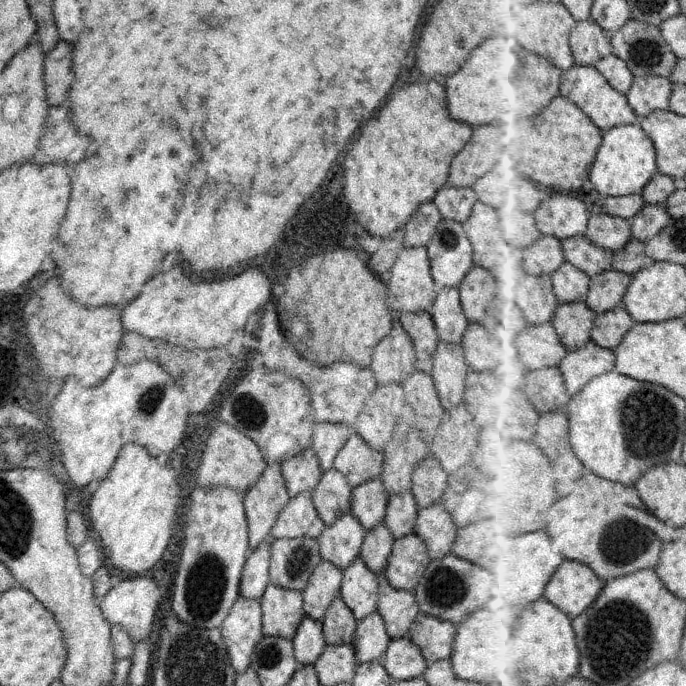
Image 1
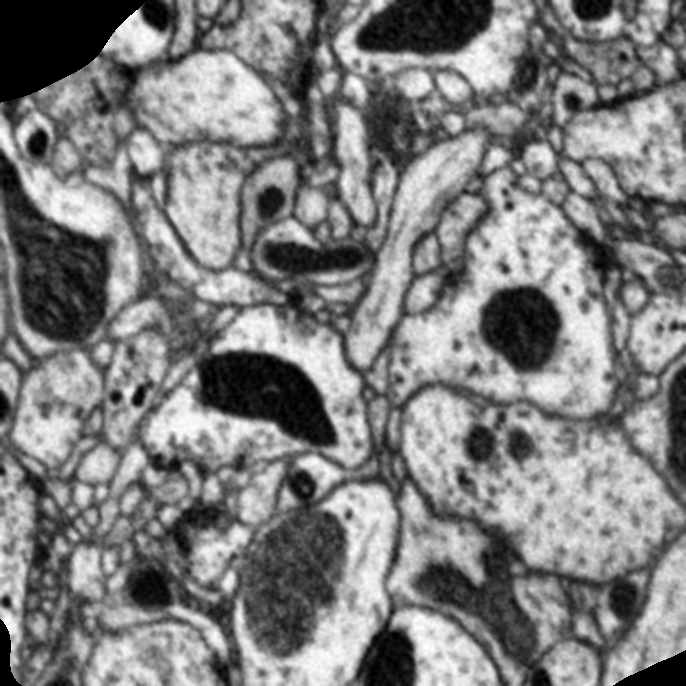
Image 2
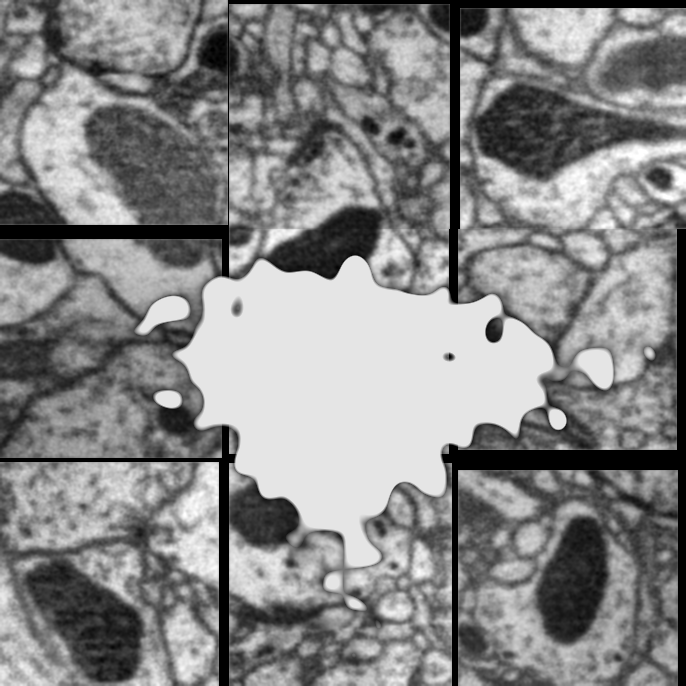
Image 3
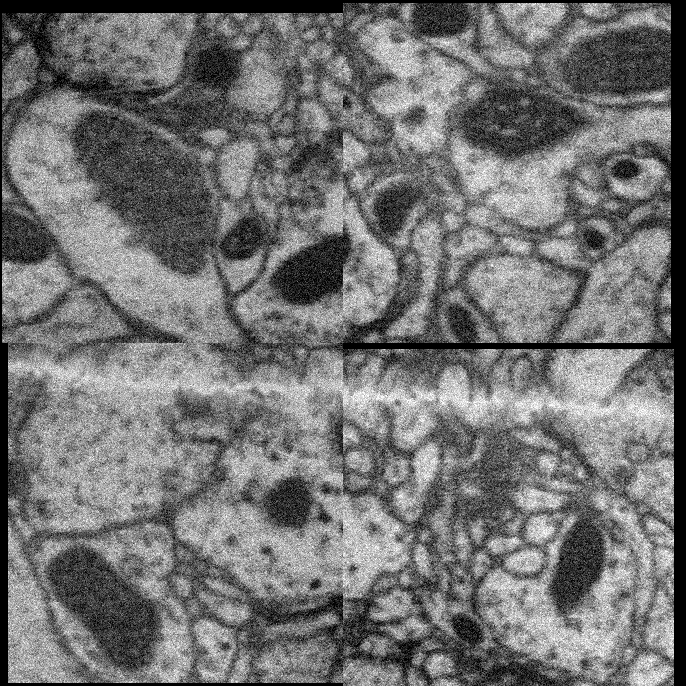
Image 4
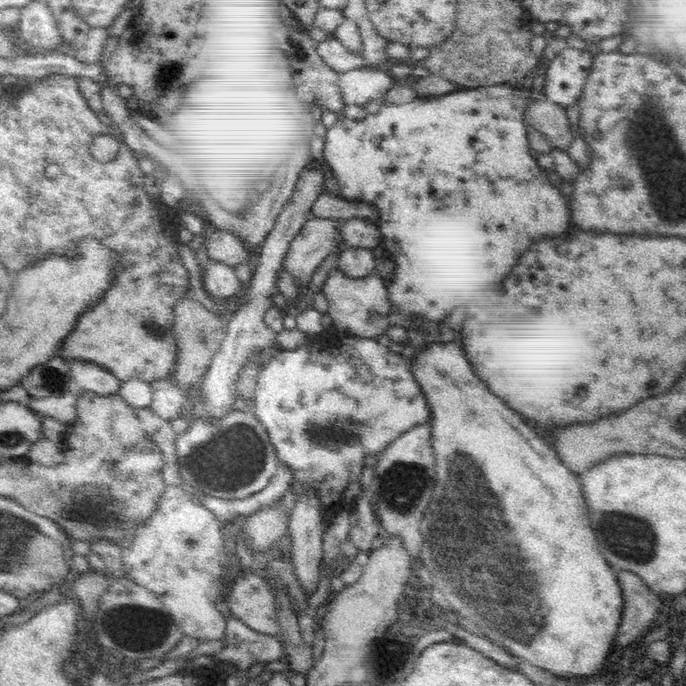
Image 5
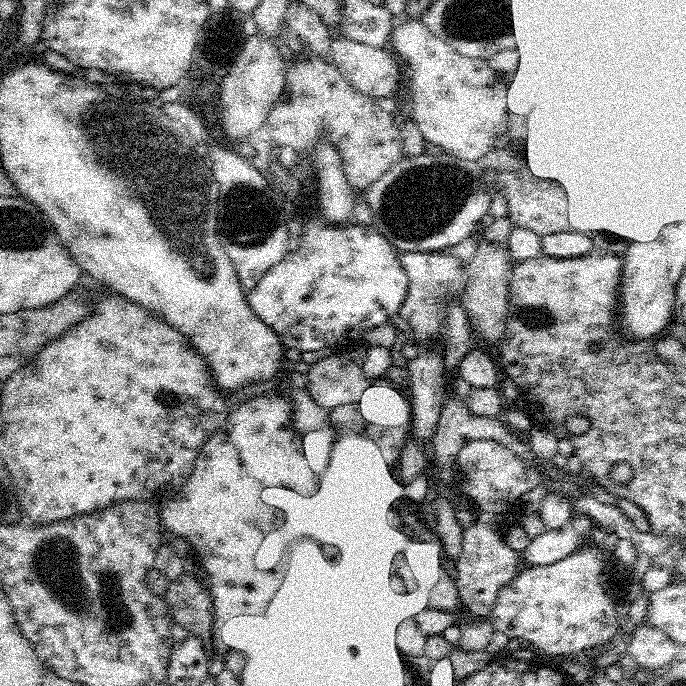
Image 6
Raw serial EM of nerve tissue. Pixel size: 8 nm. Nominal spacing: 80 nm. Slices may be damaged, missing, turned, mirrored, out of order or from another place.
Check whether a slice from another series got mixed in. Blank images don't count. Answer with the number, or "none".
1

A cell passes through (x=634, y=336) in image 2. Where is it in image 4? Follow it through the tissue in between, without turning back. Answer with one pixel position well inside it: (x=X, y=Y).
(x=217, y=646)

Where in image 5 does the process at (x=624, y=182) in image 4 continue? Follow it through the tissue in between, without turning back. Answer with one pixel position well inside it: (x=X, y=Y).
(x=9, y=428)

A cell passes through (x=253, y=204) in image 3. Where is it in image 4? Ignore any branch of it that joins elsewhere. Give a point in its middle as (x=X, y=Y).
(x=236, y=164)

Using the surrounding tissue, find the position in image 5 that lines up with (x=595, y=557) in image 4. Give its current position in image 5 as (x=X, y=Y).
(x=147, y=78)

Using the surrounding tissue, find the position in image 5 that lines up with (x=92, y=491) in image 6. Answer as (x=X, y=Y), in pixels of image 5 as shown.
(x=623, y=263)

